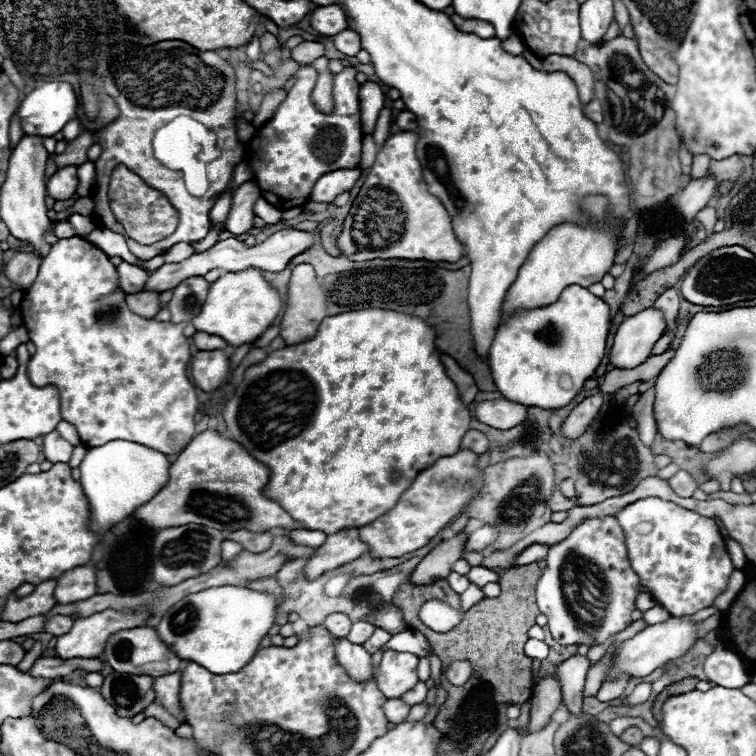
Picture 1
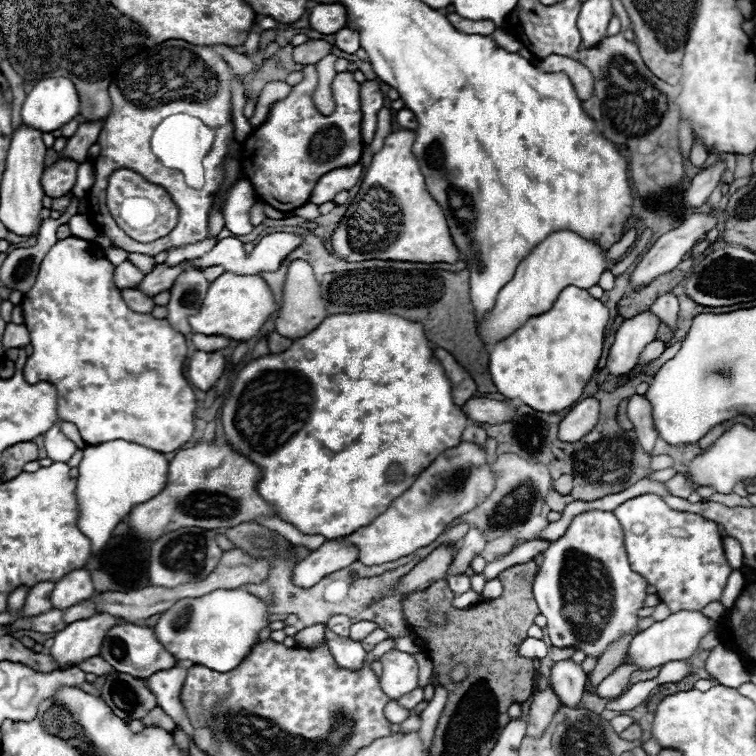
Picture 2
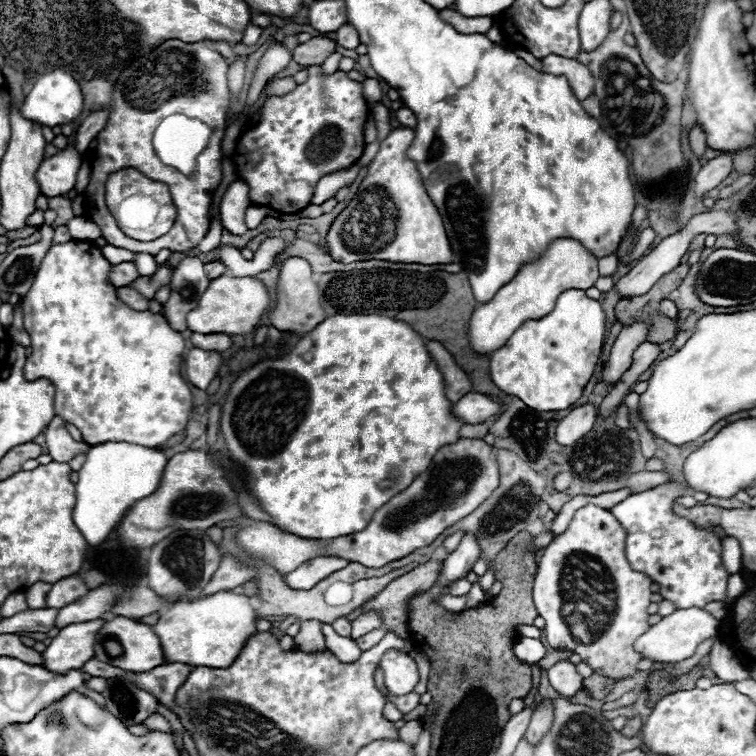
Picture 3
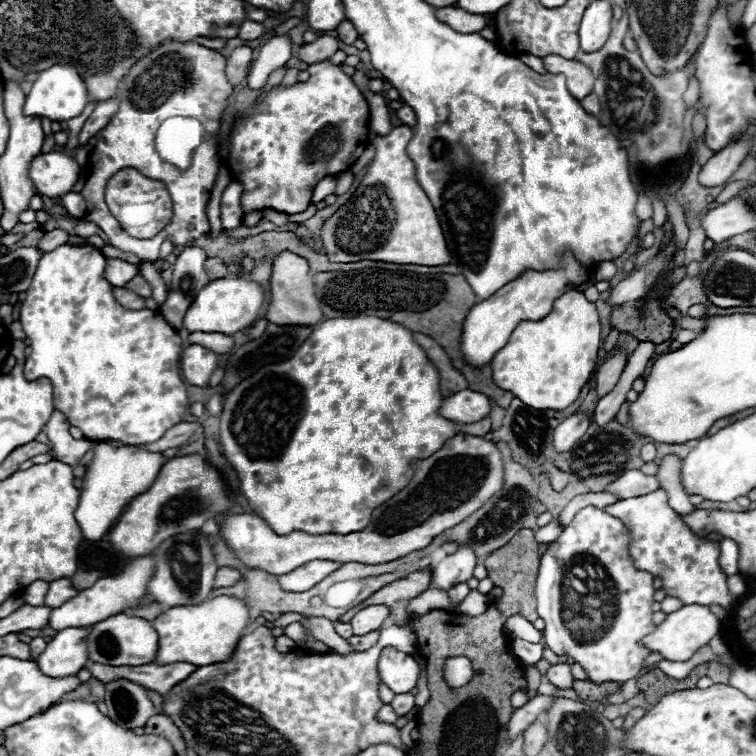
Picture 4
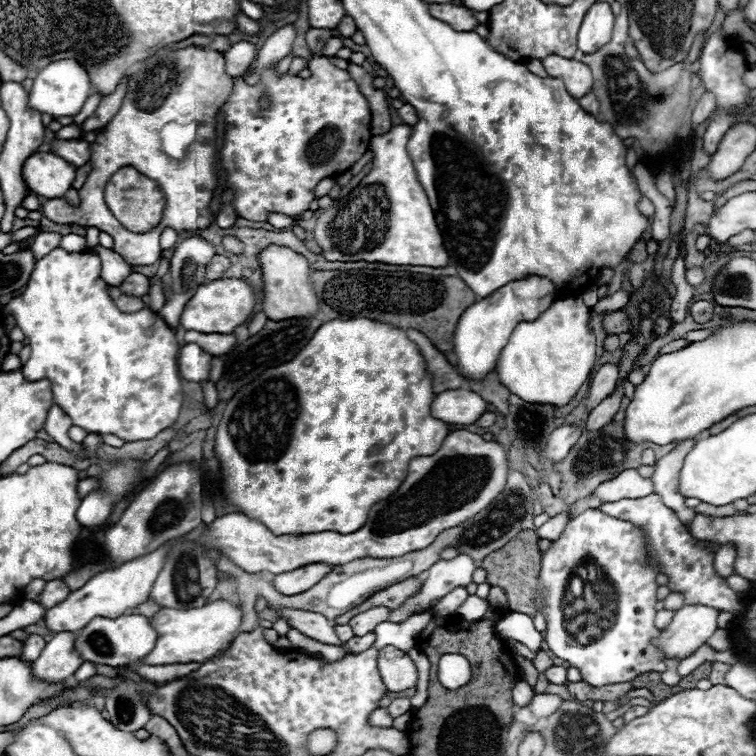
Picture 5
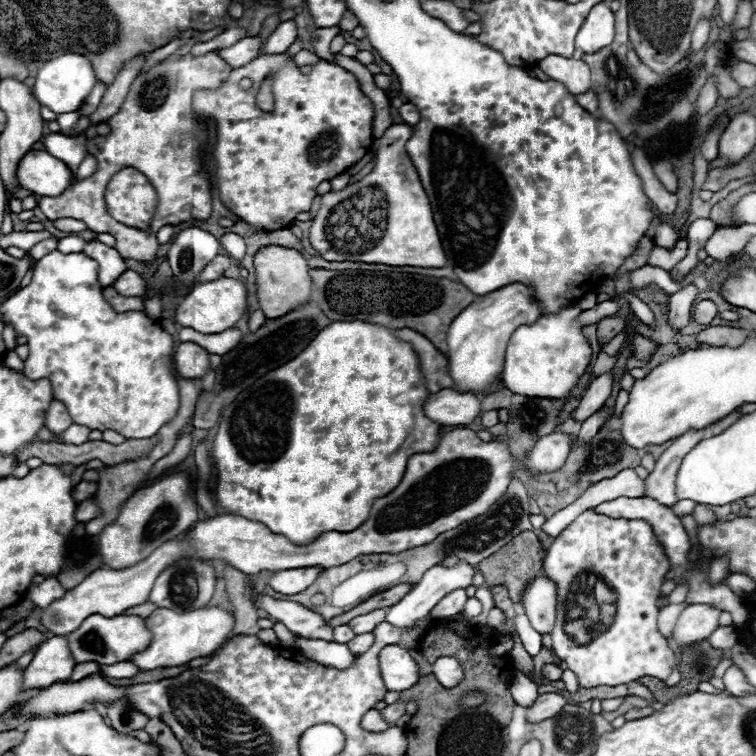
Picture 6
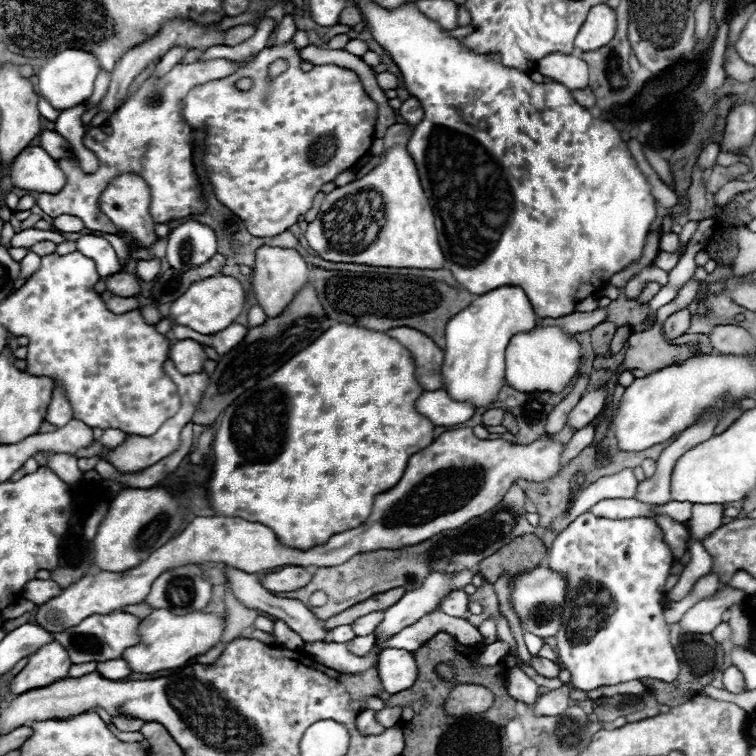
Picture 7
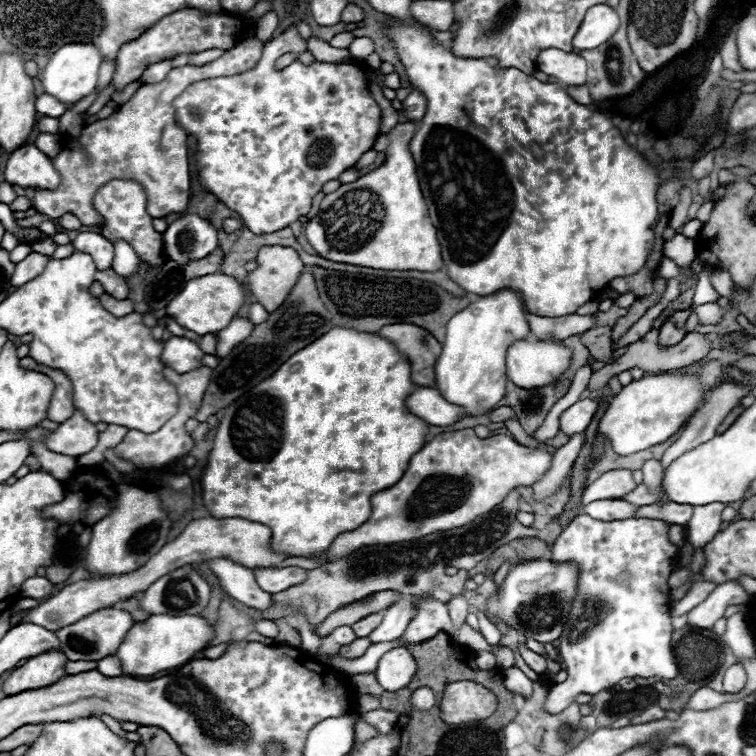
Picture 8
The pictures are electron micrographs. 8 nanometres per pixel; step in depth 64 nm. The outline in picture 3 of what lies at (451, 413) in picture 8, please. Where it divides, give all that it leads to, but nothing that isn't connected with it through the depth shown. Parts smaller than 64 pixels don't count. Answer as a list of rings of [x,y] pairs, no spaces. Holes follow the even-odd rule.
[[[470,392],[460,402],[452,404],[452,410],[464,422],[486,422],[486,420],[490,420],[492,416],[498,414],[500,404],[494,402],[494,400],[490,400],[484,394]]]

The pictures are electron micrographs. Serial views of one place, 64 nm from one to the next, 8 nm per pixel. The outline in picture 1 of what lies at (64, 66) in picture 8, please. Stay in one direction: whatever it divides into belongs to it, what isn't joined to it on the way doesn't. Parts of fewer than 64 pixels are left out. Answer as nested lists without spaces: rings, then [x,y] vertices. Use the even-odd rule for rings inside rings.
[[[44,82],[42,86],[34,88],[18,108],[18,118],[24,134],[38,134],[40,138],[54,136],[60,132],[70,120],[74,120],[78,108],[78,98],[74,88],[68,82]]]

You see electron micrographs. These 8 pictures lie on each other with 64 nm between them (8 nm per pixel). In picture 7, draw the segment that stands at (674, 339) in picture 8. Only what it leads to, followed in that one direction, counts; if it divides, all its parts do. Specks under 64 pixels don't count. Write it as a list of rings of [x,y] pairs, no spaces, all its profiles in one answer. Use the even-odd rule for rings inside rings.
[[[688,308],[678,310],[678,312],[674,312],[674,314],[664,322],[664,330],[666,330],[666,334],[668,334],[670,338],[682,336],[682,334],[686,334],[686,330],[688,330],[688,326],[690,326],[690,320],[691,315]]]

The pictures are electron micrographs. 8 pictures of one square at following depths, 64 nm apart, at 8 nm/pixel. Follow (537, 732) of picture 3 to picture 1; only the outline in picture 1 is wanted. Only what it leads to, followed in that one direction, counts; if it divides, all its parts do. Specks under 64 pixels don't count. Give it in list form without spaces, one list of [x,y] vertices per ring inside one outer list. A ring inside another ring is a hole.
[[[554,674],[544,676],[538,680],[538,684],[532,690],[530,698],[532,710],[530,710],[530,732],[538,732],[550,722],[550,716],[558,710],[562,704],[562,688]]]

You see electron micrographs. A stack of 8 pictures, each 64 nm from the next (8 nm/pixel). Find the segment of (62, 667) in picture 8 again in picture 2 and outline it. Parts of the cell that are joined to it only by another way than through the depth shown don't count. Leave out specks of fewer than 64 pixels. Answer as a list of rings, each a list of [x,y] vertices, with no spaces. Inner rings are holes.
[[[108,612],[94,614],[86,620],[72,622],[66,630],[62,630],[54,636],[50,656],[60,666],[76,664],[86,658],[98,656],[100,646],[106,638],[106,630],[110,630],[122,622],[126,622],[126,620],[120,620]]]

